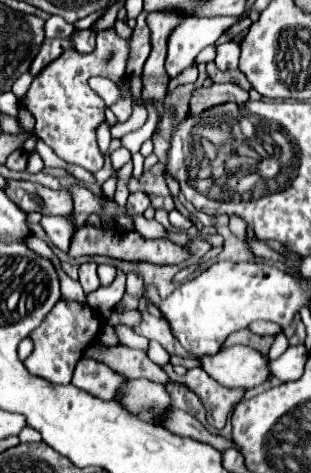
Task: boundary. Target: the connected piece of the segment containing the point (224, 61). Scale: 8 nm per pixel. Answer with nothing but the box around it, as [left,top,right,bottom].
[216,40,240,70]

